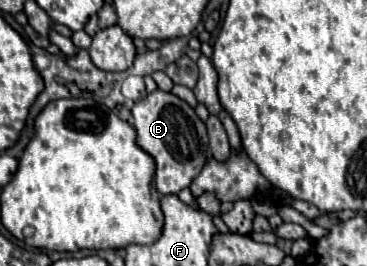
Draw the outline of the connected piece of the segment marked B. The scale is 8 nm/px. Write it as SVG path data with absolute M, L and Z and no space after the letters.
M154 90L152 94L146 94L144 98L140 98L134 108L132 108L132 116L134 116L134 126L138 132L138 146L142 150L146 150L154 160L156 160L156 188L160 194L178 194L182 188L188 188L190 182L200 174L200 170L206 164L206 152L208 152L208 134L206 134L206 126L204 122L196 116L194 108L180 100L178 96L174 96L172 92L164 92L164 90Z

